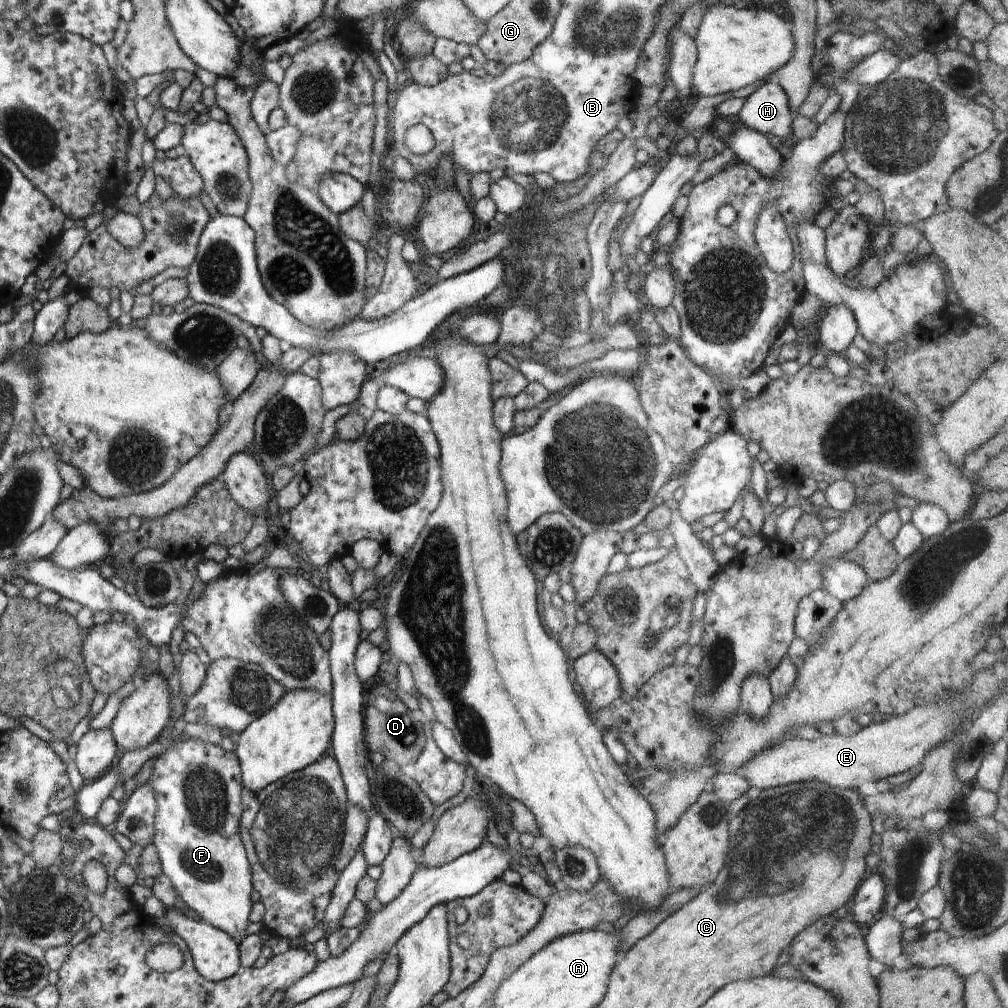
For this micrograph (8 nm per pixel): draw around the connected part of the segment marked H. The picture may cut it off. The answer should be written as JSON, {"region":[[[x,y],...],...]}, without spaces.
{"region":[[[775,79],[762,84],[746,98],[738,121],[768,138],[778,136],[793,141],[793,117],[790,102]]]}

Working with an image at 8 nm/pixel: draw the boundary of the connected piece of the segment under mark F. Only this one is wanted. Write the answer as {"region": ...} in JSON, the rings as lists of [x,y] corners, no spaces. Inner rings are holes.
{"region":[[[184,738],[173,750],[166,750],[155,759],[149,780],[156,798],[152,844],[158,852],[161,874],[170,880],[182,902],[199,914],[201,921],[239,942],[253,930],[249,916],[254,888],[250,862],[239,832],[243,807],[238,758],[234,751],[224,752],[220,745]]]}

